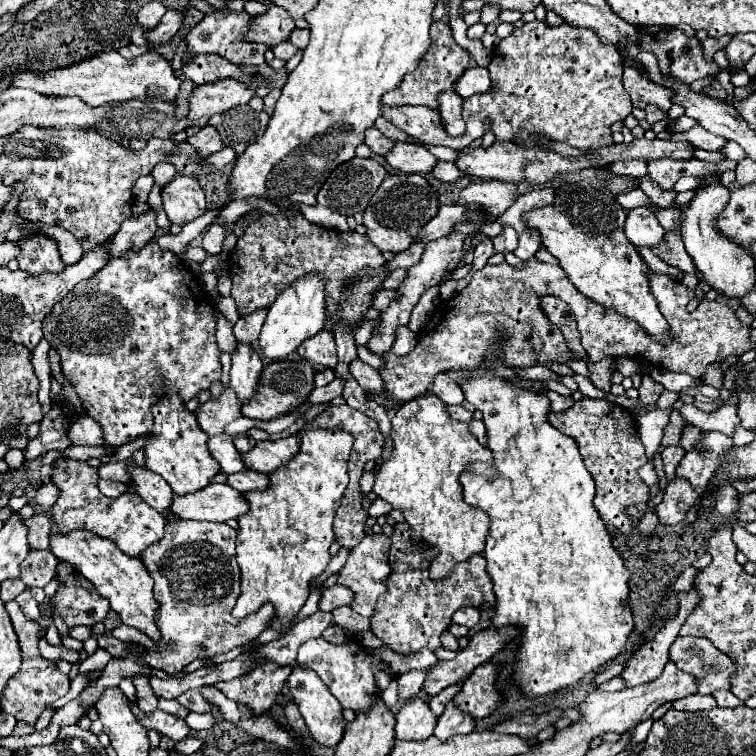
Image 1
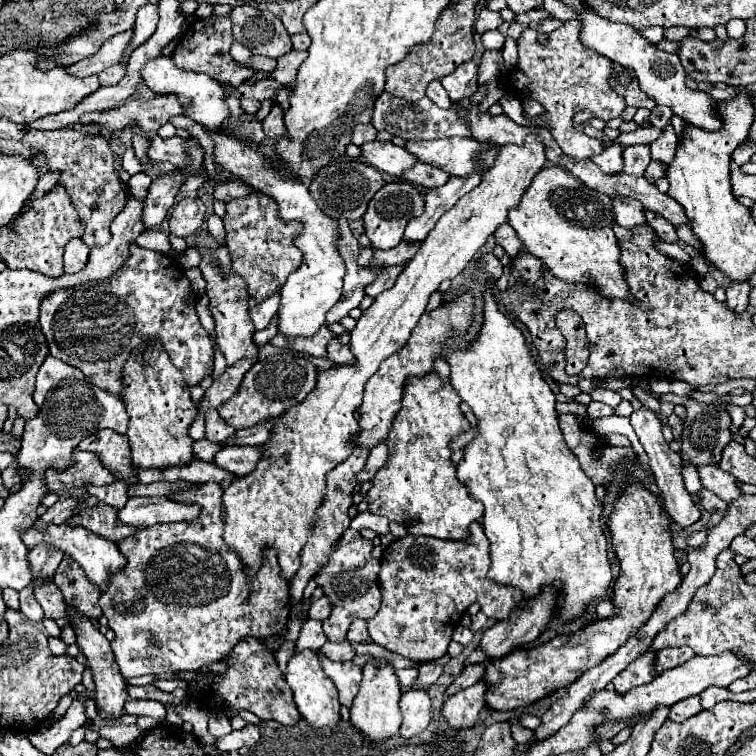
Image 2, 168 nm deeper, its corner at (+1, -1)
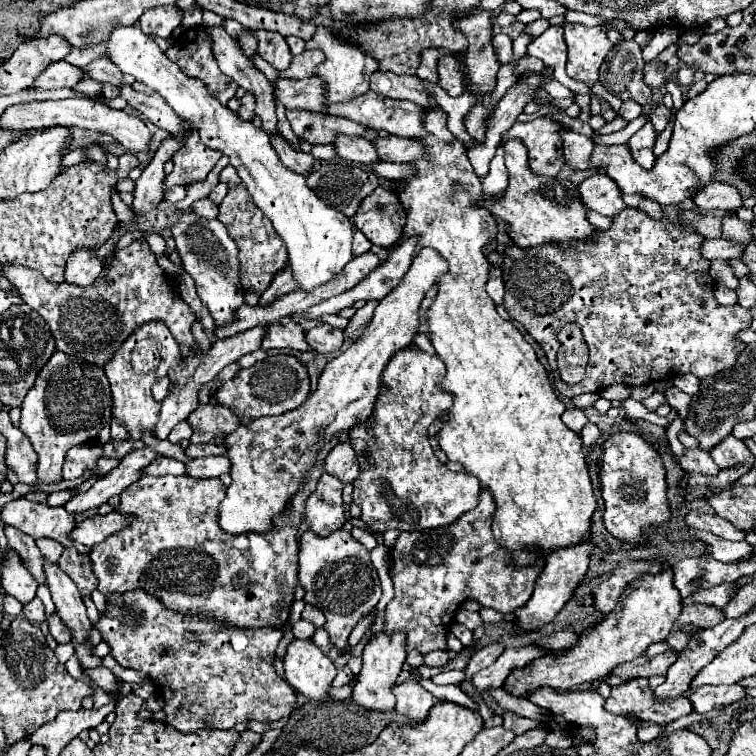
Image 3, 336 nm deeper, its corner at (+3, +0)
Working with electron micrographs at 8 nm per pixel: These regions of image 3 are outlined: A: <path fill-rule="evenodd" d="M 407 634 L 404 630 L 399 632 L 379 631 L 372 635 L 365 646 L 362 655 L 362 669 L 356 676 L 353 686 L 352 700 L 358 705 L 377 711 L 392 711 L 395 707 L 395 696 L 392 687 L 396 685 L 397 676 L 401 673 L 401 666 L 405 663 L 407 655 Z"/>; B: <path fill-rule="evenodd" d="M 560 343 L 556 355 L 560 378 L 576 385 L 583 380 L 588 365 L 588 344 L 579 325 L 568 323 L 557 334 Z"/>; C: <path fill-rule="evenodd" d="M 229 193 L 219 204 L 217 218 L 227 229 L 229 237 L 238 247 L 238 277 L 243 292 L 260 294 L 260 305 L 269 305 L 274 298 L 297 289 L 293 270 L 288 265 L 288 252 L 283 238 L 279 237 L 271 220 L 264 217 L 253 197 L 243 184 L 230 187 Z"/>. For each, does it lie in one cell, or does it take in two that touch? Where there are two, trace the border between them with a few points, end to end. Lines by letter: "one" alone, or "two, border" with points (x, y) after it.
A: one
B: one
C: two, border (287, 264), (274, 275), (262, 294)

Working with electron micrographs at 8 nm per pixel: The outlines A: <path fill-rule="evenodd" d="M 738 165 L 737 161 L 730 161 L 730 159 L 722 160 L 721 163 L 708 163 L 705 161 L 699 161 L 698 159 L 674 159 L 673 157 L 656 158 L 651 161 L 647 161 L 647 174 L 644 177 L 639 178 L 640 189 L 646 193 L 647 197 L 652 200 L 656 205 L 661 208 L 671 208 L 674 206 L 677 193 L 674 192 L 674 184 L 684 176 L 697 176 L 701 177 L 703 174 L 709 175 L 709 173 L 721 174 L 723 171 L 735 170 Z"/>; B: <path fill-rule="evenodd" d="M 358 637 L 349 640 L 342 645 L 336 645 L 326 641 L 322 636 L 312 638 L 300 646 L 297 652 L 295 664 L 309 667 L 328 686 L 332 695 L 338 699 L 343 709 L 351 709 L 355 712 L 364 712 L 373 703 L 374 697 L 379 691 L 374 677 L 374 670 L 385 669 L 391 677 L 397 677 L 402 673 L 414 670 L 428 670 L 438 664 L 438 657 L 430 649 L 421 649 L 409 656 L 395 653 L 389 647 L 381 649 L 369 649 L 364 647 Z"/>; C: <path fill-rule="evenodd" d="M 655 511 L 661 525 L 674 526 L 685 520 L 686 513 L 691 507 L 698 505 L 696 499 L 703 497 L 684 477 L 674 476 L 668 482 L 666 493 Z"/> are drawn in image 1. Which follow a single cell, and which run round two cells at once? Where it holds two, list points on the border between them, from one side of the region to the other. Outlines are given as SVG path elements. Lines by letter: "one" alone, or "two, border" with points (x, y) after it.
A: two, border (647, 173), (663, 188), (672, 190)
B: one
C: one

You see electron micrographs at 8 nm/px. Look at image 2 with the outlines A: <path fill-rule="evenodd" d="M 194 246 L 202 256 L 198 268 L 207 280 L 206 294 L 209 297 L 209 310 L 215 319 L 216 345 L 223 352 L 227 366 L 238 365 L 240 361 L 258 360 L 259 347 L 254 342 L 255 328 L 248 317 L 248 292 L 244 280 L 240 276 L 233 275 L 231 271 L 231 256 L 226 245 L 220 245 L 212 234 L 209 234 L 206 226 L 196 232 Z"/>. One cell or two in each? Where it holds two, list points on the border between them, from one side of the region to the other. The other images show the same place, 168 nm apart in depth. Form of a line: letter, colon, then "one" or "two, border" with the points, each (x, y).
A: one

